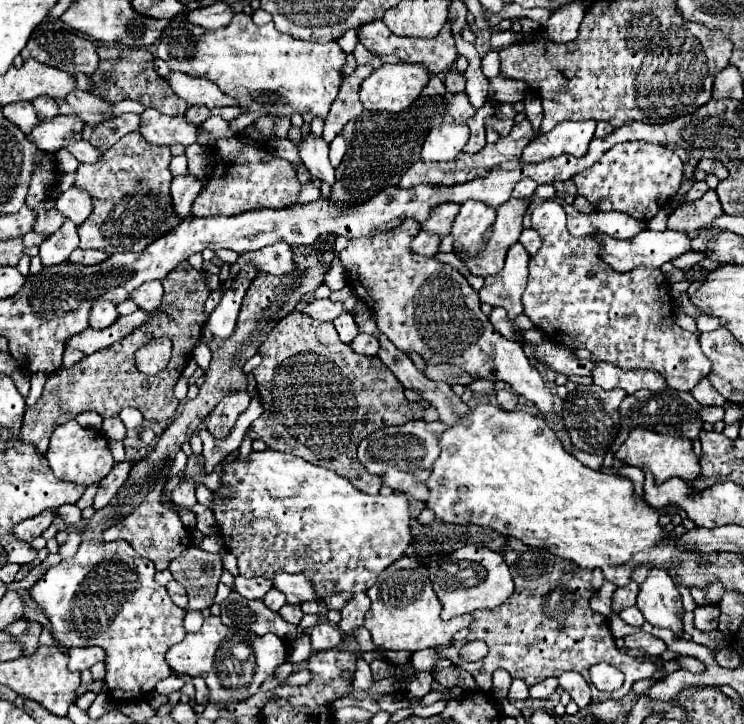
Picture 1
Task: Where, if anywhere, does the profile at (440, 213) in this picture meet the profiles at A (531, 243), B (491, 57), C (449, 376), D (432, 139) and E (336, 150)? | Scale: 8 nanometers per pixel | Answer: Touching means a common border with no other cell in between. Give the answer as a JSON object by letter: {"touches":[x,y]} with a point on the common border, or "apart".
{"A":"apart","B":"apart","C":"apart","D":"apart","E":"apart"}

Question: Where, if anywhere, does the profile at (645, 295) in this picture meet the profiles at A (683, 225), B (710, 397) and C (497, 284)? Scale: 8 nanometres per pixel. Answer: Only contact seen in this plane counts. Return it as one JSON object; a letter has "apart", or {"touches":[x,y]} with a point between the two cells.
{"A":"apart","B":{"touches":[697,382]},"C":{"touches":[526,285]}}

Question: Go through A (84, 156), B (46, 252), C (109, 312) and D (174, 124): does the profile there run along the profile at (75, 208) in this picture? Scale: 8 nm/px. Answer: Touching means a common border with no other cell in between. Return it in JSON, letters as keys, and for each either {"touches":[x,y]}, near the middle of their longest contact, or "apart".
{"A":"apart","B":{"touches":[72,221]},"C":"apart","D":"apart"}

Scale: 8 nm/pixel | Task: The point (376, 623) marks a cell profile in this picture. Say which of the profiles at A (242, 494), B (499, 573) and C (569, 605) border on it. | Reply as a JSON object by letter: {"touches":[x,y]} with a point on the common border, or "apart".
{"A":{"touches":[382,570]},"B":{"touches":[440,600]},"C":{"touches":[432,648]}}

